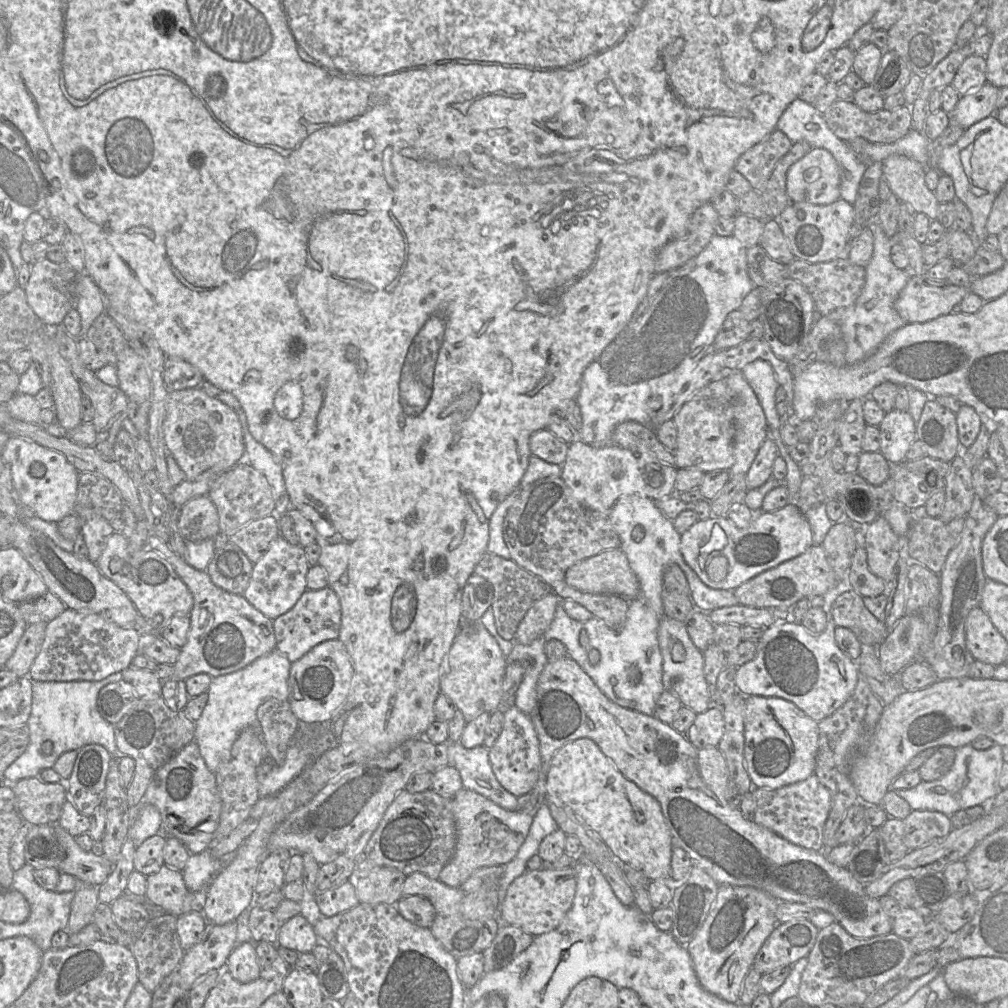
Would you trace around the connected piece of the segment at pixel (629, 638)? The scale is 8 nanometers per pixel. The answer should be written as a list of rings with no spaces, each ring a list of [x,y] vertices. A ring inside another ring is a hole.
[[[639,494],[621,496],[610,509],[609,519],[619,536],[620,549],[627,556],[629,566],[639,581],[639,594],[636,598],[629,601],[626,620],[621,630],[611,629],[602,619],[597,617],[592,617],[588,621],[577,621],[570,618],[562,606],[563,600],[560,599],[554,619],[543,636],[535,639],[529,645],[514,644],[512,652],[506,658],[509,662],[523,663],[525,666],[525,673],[513,697],[513,705],[527,715],[532,713],[536,704],[537,681],[539,675],[548,663],[545,654],[545,643],[550,639],[559,640],[564,644],[568,656],[589,675],[600,691],[609,700],[624,708],[635,710],[649,716],[654,715],[657,700],[664,691],[662,683],[662,655],[658,644],[657,632],[660,620],[664,616],[664,606],[662,602],[663,569],[667,564],[675,563],[682,569],[689,585],[690,598],[693,601],[695,609],[709,613],[717,608],[739,604],[733,590],[713,589],[708,587],[684,561],[680,551],[681,534],[676,531],[673,522],[657,507],[655,501]],[[581,631],[585,631],[591,649],[596,649],[600,654],[600,660],[596,665],[590,664],[588,651],[579,643]]]

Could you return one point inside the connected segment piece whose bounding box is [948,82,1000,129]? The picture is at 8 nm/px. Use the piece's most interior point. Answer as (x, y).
(980, 103)

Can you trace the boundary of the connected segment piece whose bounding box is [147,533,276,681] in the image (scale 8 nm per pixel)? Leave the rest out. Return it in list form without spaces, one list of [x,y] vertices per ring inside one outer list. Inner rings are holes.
[[[153,533],[148,536],[147,547],[159,553],[173,566],[193,595],[187,641],[180,649],[170,679],[185,681],[200,673],[206,673],[212,678],[230,674],[276,649],[273,620],[253,607],[243,595],[226,592],[214,585],[206,570],[200,571],[190,566],[168,543]]]

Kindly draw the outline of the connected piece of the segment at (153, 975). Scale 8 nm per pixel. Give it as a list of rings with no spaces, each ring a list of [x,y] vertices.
[[[169,913],[153,914],[143,931],[130,946],[138,968],[138,982],[149,992],[154,990],[172,972],[177,971],[184,955],[177,933],[177,918]]]

